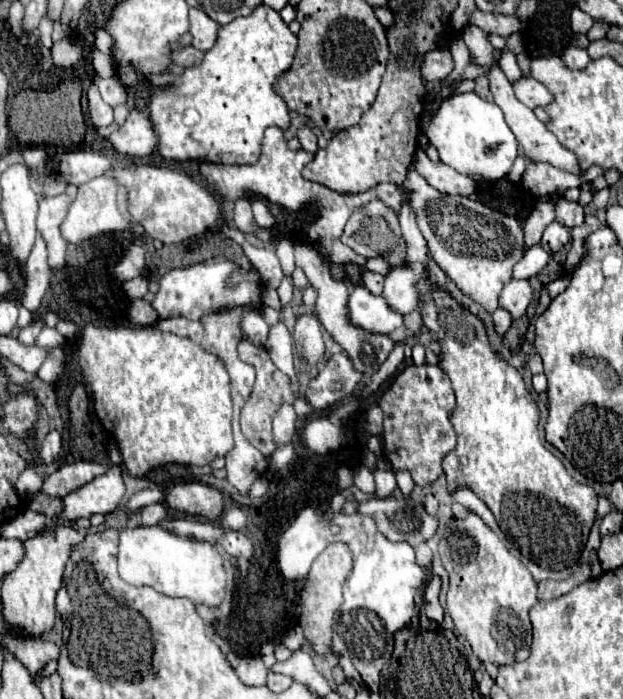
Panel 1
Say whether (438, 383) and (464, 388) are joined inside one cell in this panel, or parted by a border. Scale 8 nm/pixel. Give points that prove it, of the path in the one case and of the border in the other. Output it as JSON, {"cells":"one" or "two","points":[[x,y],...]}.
{"cells":"two","points":[[438,364],[441,370],[449,377],[456,398],[454,410],[450,413],[450,421],[455,427],[456,432],[456,446],[445,456],[442,465]]}

